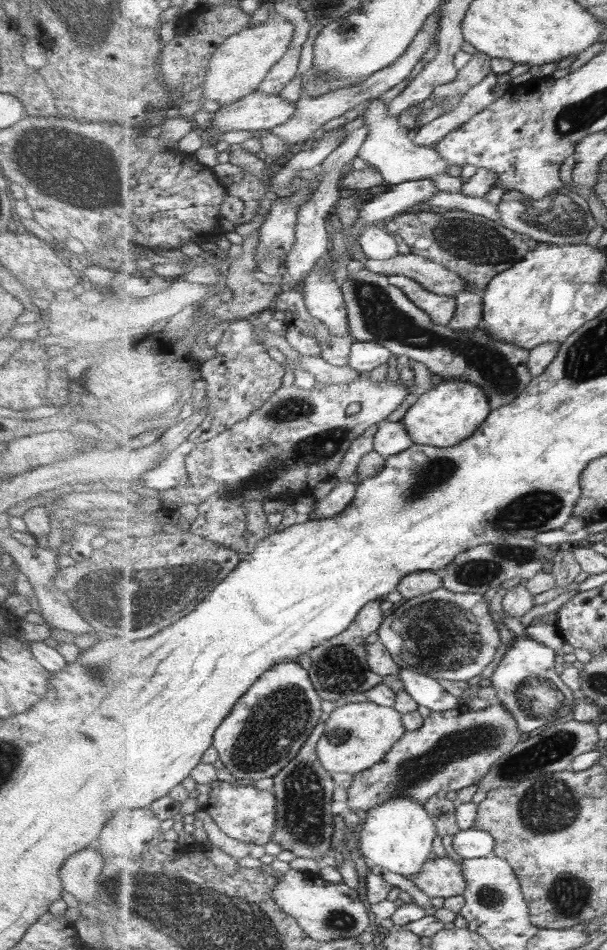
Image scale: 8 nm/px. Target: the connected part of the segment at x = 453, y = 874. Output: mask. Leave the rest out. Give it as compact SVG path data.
M451 857L429 859L423 870L412 876L416 886L433 898L461 896L468 887L468 880L463 872L464 861L457 862Z

